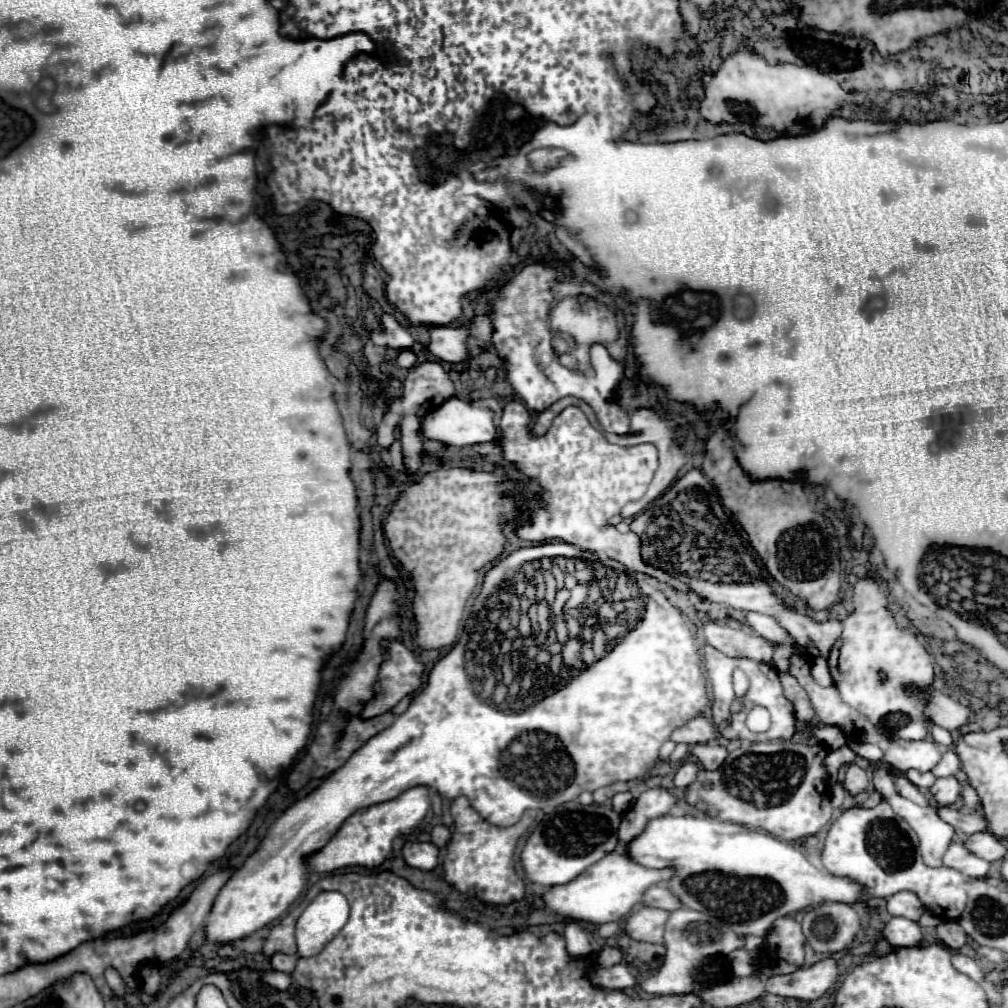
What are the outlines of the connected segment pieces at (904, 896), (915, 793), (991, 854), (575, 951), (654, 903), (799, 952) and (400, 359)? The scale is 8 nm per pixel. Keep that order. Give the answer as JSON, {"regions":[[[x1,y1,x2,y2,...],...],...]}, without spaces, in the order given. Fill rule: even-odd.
{"regions":[[[898,892,888,898,888,912,890,912,890,916,902,916,902,918,918,922,922,916,922,904,916,894]],[[892,774,892,780,894,780,894,786,896,786,896,792,902,794,904,798,908,798,908,800,920,804,920,806,932,806,930,800,928,800,928,796,922,794,904,774,900,774,900,776,898,774]],[[978,832,978,834,972,834,964,846,978,858,982,860,988,860,988,862,994,862,994,860,1002,860,1004,854,1006,854,1006,848,1004,844,992,836,990,832]],[[580,926,578,928,566,928,564,938,566,938,566,950,572,958,586,958,592,954,588,936]],[[650,886,644,896,642,896,642,904,644,906,652,906,652,908,662,908,662,910,676,910,680,908,680,902,670,894,670,890,666,886]],[[790,916,778,918,766,938,766,952,770,956,782,958,792,964,804,964,804,944,806,938,802,934,802,924]],[[404,348,404,350,400,350,398,354,396,354,396,364,400,366,400,368,412,368,414,364,416,364,416,360,418,360,418,356,414,354,414,350,410,350,410,348]]]}

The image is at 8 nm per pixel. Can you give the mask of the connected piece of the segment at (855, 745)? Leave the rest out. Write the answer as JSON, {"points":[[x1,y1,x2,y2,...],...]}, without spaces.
{"points":[[850,741,847,745,855,754,872,762,881,761,884,755,880,748,869,743]]}

